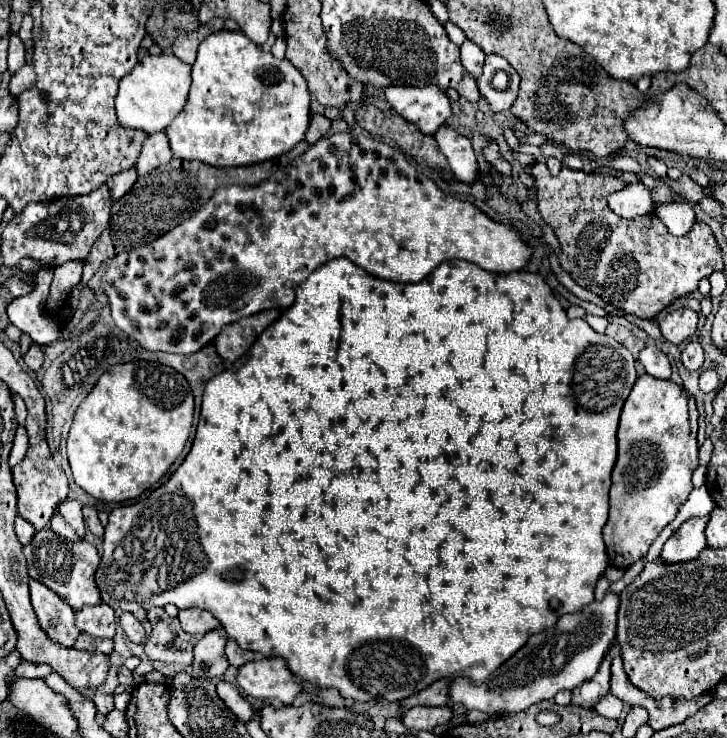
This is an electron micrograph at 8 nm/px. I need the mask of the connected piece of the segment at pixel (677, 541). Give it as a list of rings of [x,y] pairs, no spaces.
[[[690,517],[680,525],[680,529],[666,541],[662,547],[662,561],[664,563],[680,563],[680,561],[692,561],[700,555],[702,549],[706,549],[704,539],[704,527],[708,523],[708,517]]]

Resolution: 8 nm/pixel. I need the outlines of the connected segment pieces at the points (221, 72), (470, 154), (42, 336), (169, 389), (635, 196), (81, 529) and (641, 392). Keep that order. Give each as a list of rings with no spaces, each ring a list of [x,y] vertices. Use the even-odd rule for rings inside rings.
[[[218,31],[208,35],[192,65],[192,87],[184,109],[166,127],[174,157],[196,159],[214,167],[238,167],[262,163],[288,153],[306,135],[310,123],[310,93],[302,73],[288,61],[262,51],[244,33]]]
[[[448,125],[440,127],[434,137],[438,141],[440,151],[446,155],[456,179],[466,183],[468,187],[472,187],[478,181],[480,169],[478,169],[478,159],[476,159],[476,153],[472,149],[470,139],[456,133]]]
[[[40,269],[36,273],[32,291],[28,295],[14,299],[8,305],[10,323],[14,323],[22,333],[30,335],[30,339],[42,347],[56,343],[62,333],[62,323],[46,315],[44,311],[50,283],[52,283],[52,269]]]
[[[134,361],[110,367],[82,401],[68,433],[68,461],[76,485],[98,501],[122,503],[140,497],[158,483],[182,453],[190,437],[194,395],[184,375],[156,361]]]
[[[634,183],[634,185],[626,185],[622,191],[608,195],[608,205],[620,217],[630,219],[636,215],[652,213],[656,203],[648,187],[644,187],[642,183]]]
[[[66,499],[66,501],[62,501],[62,503],[56,507],[56,513],[58,513],[66,523],[70,523],[70,527],[72,527],[80,537],[86,535],[86,525],[84,525],[84,519],[82,519],[82,503],[80,503],[80,501]]]
[[[644,373],[644,375],[638,377],[638,381],[634,383],[634,389],[630,391],[630,395],[628,395],[624,407],[622,407],[622,417],[620,417],[620,427],[618,427],[618,461],[616,461],[614,471],[612,471],[612,489],[610,489],[610,519],[608,519],[608,523],[604,525],[604,543],[606,543],[606,551],[608,551],[608,557],[610,557],[610,563],[612,563],[612,565],[626,569],[626,567],[630,567],[634,561],[638,561],[640,557],[644,557],[644,555],[648,553],[648,547],[652,545],[652,541],[654,541],[654,539],[660,535],[660,531],[676,517],[678,509],[680,509],[682,503],[688,499],[690,491],[694,489],[690,477],[692,477],[692,471],[698,467],[696,429],[698,429],[696,419],[694,419],[694,425],[690,425],[688,393],[686,393],[684,389],[680,389],[680,385],[676,385],[676,383],[670,381],[670,379],[668,379],[668,381],[666,381],[666,379],[652,379],[648,373]],[[644,445],[648,445],[648,447],[652,447],[652,449],[658,451],[658,453],[656,453],[656,457],[658,457],[656,465],[654,465],[654,451],[632,451],[632,449],[638,449],[638,447],[644,447]]]

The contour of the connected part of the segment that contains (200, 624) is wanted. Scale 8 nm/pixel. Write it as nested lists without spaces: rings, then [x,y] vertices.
[[[184,609],[178,613],[178,619],[182,623],[182,629],[192,635],[204,635],[212,629],[216,629],[220,623],[212,617],[212,613],[202,609]]]

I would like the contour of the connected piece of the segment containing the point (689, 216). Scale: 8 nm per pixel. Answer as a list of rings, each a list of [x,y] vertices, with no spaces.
[[[684,201],[660,203],[656,207],[656,215],[668,227],[668,231],[676,237],[686,235],[696,221],[690,203]]]

